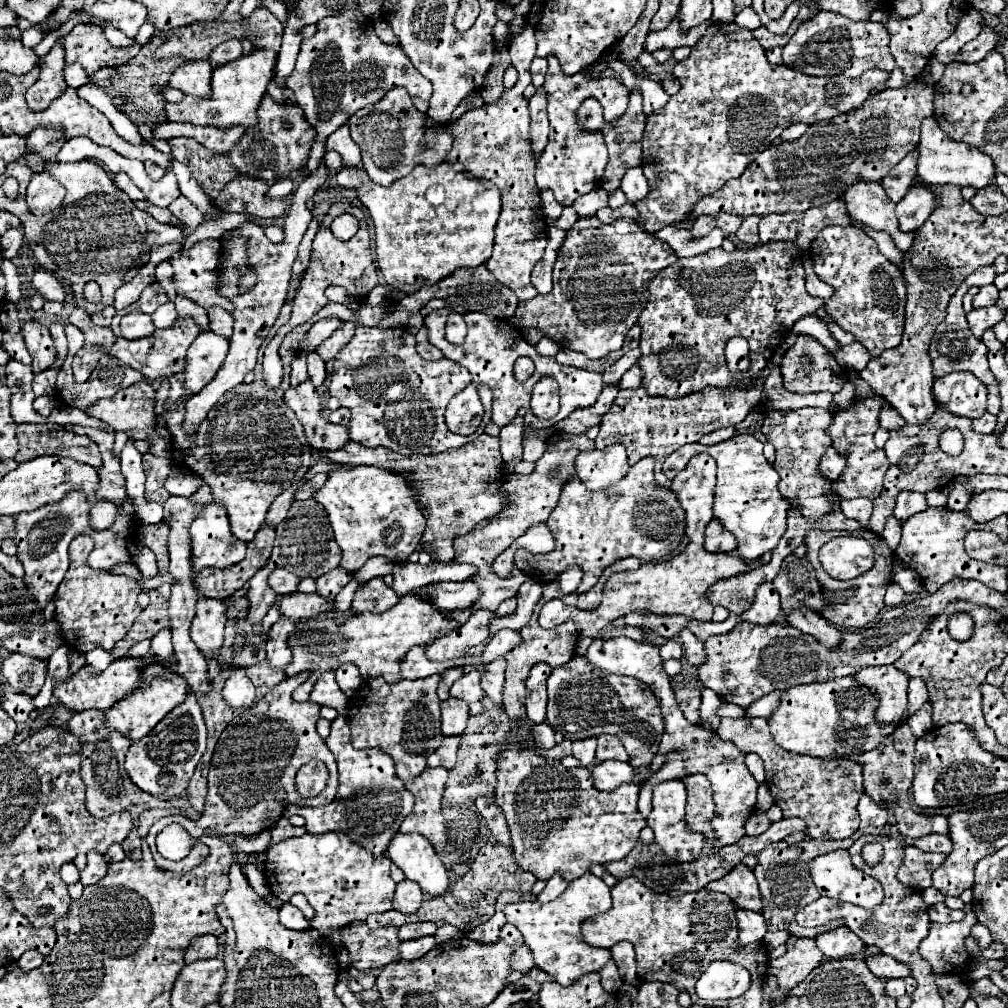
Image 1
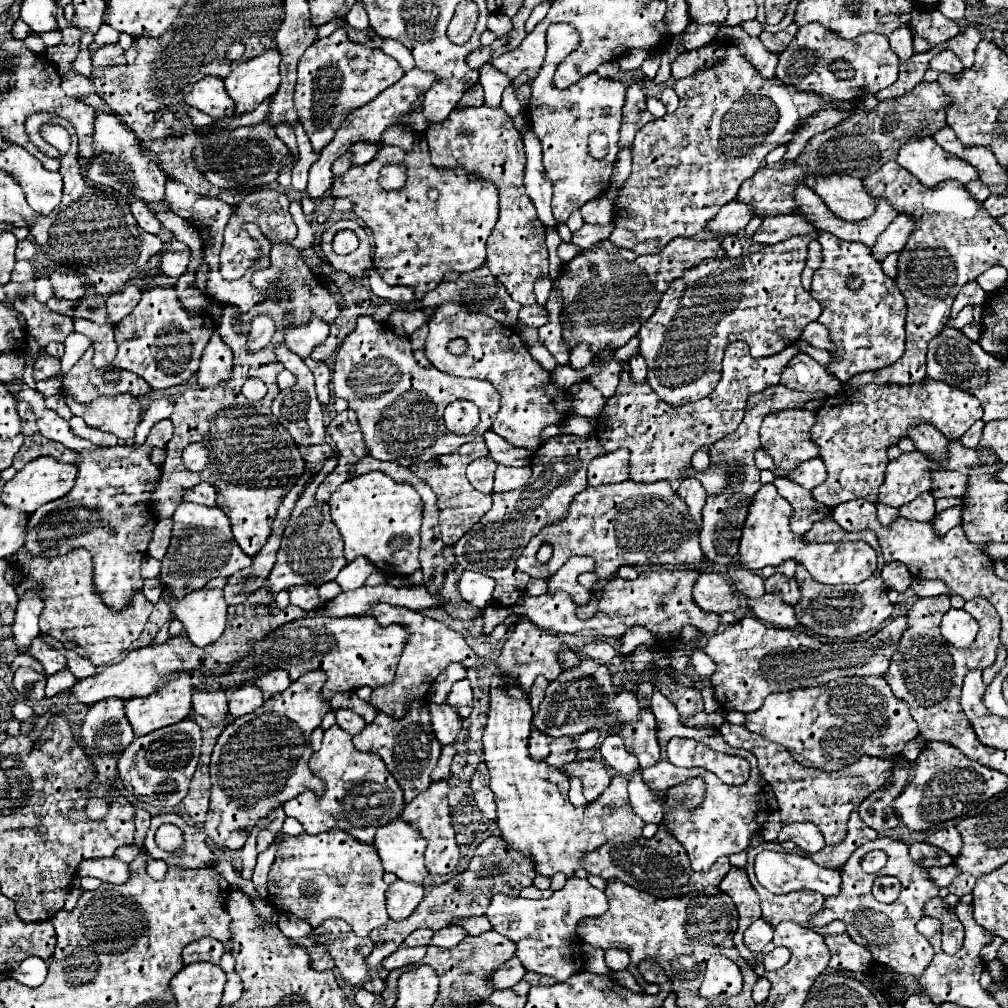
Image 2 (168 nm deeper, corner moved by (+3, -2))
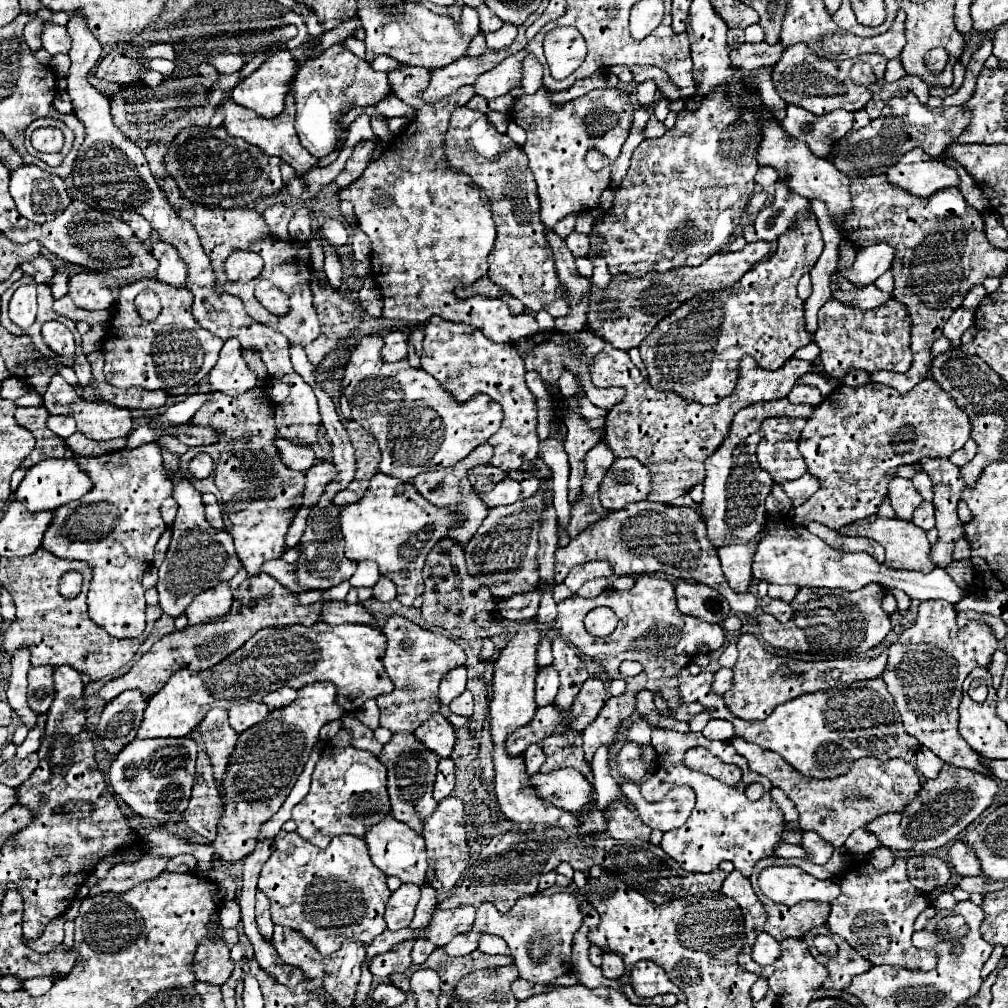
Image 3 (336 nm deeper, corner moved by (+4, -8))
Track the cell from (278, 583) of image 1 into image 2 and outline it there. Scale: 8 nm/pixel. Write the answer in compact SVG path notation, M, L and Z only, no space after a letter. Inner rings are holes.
M302 584L302 586L294 586L294 588L286 588L286 592L290 594L290 604L300 606L304 610L314 610L320 608L324 602L318 598L316 588L310 584Z

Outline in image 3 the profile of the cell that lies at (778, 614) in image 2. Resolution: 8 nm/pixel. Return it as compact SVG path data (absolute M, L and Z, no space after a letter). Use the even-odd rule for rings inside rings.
M641 502L627 506L625 510L609 512L607 518L573 538L569 546L557 550L557 582L563 582L563 578L573 566L591 560L607 560L613 566L615 576L649 574L701 582L715 588L731 604L731 610L743 614L753 614L757 610L757 598L753 594L739 594L731 590L727 578L721 572L717 548L707 538L705 522L689 508L669 508L659 502Z

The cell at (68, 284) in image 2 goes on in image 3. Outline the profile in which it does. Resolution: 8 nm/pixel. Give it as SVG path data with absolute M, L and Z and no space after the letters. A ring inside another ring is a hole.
M101 272L75 274L69 282L69 296L85 310L107 310L115 304L115 296Z

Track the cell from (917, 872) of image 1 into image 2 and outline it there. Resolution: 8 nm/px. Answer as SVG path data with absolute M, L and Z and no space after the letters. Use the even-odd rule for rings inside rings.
M950 864L950 866L936 866L936 868L924 868L924 872L928 874L928 878L930 878L930 882L934 886L948 886L950 880L958 874L954 870L954 864Z

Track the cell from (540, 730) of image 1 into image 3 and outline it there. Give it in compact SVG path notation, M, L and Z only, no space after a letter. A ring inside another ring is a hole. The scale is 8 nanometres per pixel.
M537 744L529 746L529 748L525 750L523 758L525 758L525 770L527 770L527 774L531 774L531 776L537 774L539 768L541 768L541 764L545 762L545 754L543 754L543 750L541 750Z

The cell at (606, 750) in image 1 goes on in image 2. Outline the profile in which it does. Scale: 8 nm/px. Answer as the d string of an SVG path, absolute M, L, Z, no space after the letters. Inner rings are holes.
M610 734L602 740L600 756L602 756L602 762L612 766L616 772L632 774L638 770L638 760L634 760L634 756L630 752L626 752L622 738L616 734Z

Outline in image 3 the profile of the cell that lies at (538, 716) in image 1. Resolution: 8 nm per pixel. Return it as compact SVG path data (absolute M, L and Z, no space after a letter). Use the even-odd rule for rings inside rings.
M553 666L541 668L539 674L537 674L537 694L535 694L537 706L553 704L553 700L557 696L557 690L559 690L559 674L557 674L557 670Z

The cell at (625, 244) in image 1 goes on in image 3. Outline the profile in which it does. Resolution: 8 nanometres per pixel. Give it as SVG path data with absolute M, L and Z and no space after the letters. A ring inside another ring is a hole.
M759 240L759 242L747 244L739 252L715 254L713 258L703 262L701 268L681 266L667 274L647 274L645 278L611 278L611 286L607 290L593 286L593 298L589 300L589 314L587 314L589 330L593 334L603 336L619 350L631 350L639 346L641 340L667 314L677 310L677 306L681 306L683 302L703 292L719 292L725 286L731 288L735 282L743 278L745 272L751 270L753 264L763 260L769 250L771 250L771 244Z

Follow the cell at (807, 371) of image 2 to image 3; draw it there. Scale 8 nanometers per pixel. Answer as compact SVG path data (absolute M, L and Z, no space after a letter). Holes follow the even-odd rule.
M793 386L793 390L789 392L789 402L793 404L809 404L809 406L817 406L823 402L823 396L817 388L811 388L811 386Z

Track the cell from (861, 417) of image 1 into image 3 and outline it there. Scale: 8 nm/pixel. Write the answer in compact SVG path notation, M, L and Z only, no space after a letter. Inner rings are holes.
M925 378L911 392L897 394L891 386L885 384L863 384L857 388L837 386L811 414L807 420L801 438L799 454L805 458L807 472L819 480L819 490L799 508L789 512L789 518L795 524L803 522L821 522L833 530L853 524L867 516L877 514L879 504L887 496L887 484L897 476L899 466L917 464L921 458L949 458L955 450L963 448L969 440L969 418L965 412L955 406L953 398L937 386L935 380Z

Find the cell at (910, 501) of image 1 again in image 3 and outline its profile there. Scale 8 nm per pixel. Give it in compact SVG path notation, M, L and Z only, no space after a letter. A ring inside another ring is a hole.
M921 502L921 506L915 510L913 520L915 526L923 528L923 530L931 530L935 526L935 514L933 514L933 504L931 502Z

